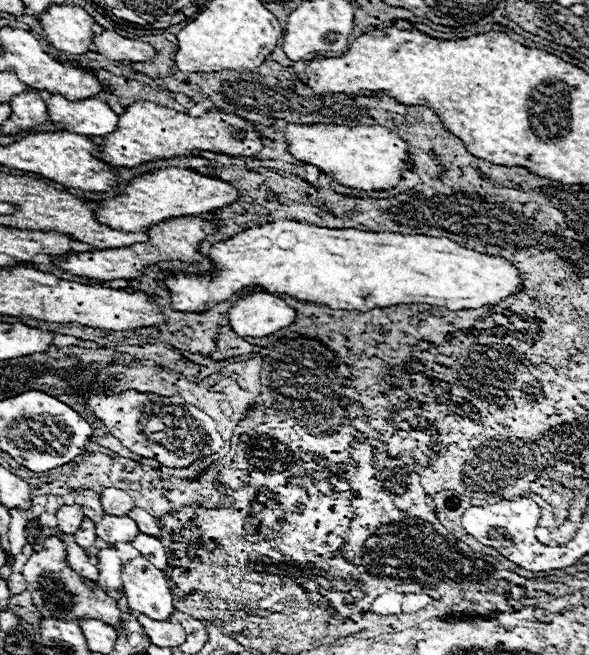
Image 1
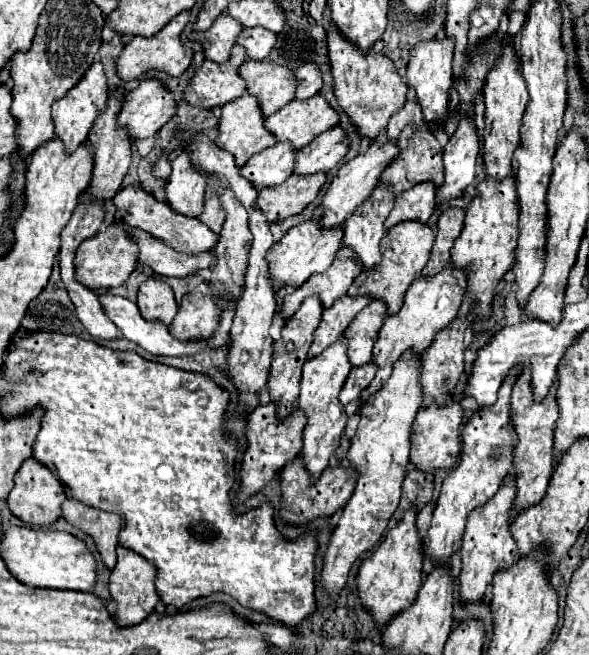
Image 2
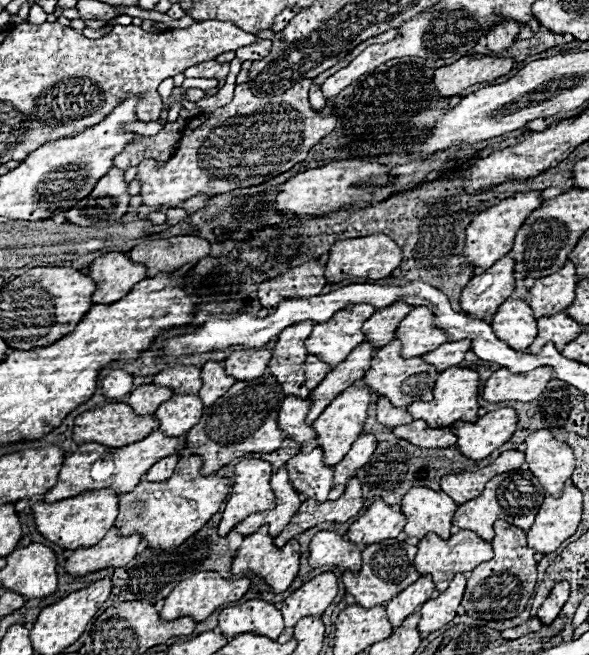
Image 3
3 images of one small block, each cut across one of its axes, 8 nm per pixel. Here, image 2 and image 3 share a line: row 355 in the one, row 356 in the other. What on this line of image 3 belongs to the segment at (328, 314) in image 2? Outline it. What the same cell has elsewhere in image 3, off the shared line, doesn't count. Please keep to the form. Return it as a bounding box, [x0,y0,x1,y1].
[304,356,332,390]

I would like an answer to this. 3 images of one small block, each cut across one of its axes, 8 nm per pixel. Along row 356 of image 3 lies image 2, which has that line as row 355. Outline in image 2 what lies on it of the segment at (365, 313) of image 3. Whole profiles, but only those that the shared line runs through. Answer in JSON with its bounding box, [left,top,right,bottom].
[298,336,352,480]

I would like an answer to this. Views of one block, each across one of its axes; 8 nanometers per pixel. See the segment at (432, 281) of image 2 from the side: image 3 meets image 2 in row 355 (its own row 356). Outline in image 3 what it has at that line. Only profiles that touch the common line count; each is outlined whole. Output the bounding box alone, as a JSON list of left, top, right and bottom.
[364,340,438,406]

